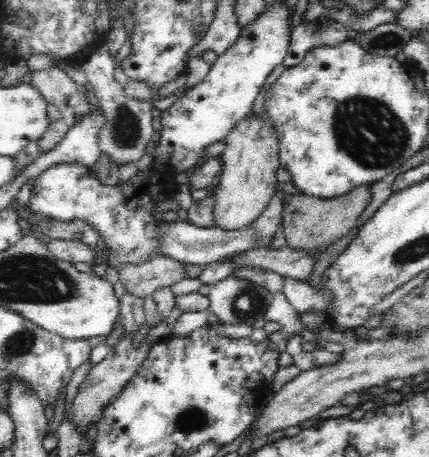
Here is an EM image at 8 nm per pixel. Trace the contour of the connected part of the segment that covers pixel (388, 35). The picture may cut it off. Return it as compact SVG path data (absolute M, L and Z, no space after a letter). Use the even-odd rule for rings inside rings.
M382 23L368 32L350 29L350 39L360 44L368 54L379 57L395 57L410 42L412 33L398 23Z

